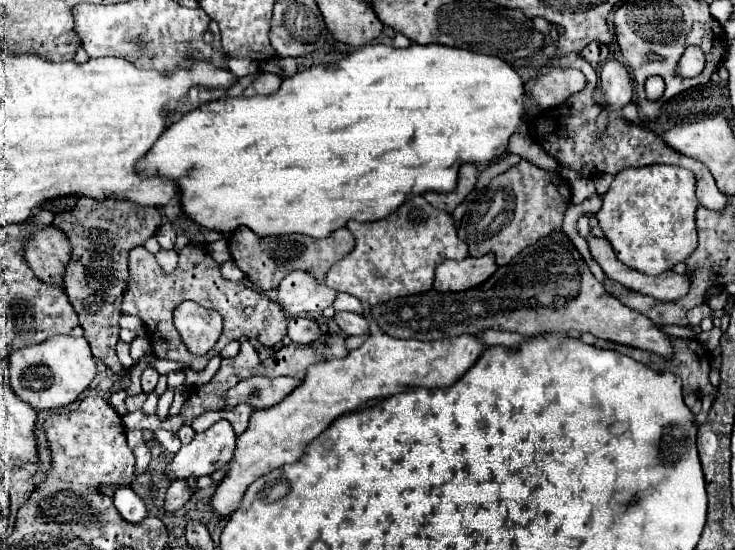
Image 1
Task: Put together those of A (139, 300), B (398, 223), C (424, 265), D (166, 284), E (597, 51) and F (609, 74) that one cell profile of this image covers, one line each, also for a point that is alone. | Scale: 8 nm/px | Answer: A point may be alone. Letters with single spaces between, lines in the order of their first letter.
A D
B C
E
F

